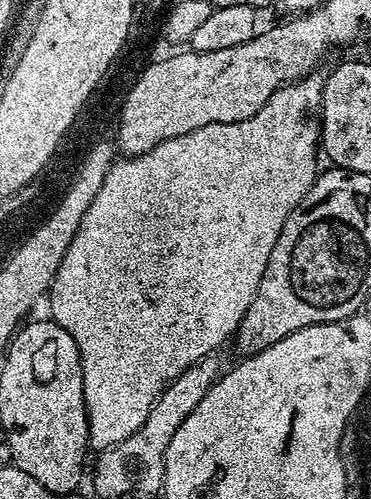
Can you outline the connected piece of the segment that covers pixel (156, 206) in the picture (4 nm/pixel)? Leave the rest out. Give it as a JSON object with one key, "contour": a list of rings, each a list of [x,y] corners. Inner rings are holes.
{"contour":[[[317,69],[294,83],[285,83],[279,87],[270,101],[266,101],[266,105],[262,105],[254,117],[246,117],[246,121],[202,125],[202,129],[170,137],[170,141],[162,141],[141,155],[117,158],[106,173],[102,189],[98,189],[94,201],[90,201],[90,209],[86,209],[82,225],[78,225],[78,233],[74,233],[66,249],[66,257],[62,257],[62,265],[58,265],[58,273],[46,292],[46,303],[48,299],[48,307],[52,310],[52,322],[66,329],[66,333],[74,337],[74,345],[78,345],[82,361],[84,404],[88,414],[88,445],[93,452],[110,449],[126,441],[126,437],[138,433],[168,384],[198,360],[207,359],[216,353],[227,339],[229,342],[235,336],[242,317],[246,317],[246,309],[250,309],[250,301],[254,301],[254,293],[258,293],[262,273],[266,273],[266,261],[270,261],[270,249],[274,249],[274,241],[278,241],[278,233],[282,233],[286,217],[298,205],[298,201],[306,197],[310,185],[316,180],[316,151],[318,155],[320,143],[316,114],[324,96],[325,78],[325,72]]]}

